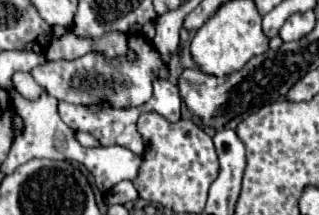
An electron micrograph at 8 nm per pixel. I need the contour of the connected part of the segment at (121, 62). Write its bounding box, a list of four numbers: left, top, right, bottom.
[30,34,166,108]

